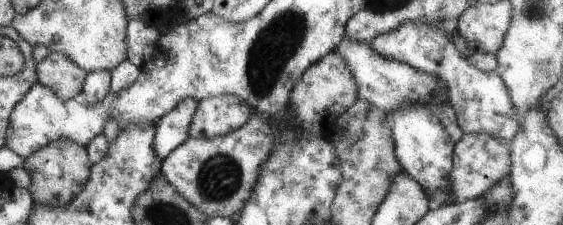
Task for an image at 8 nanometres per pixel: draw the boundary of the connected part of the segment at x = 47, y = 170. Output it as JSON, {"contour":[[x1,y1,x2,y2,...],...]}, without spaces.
{"contour":[[58,139,48,143,33,154,26,156,21,166,29,175,27,190,34,203,49,207,63,207,83,188,87,182,92,162,84,147,77,143]]}

